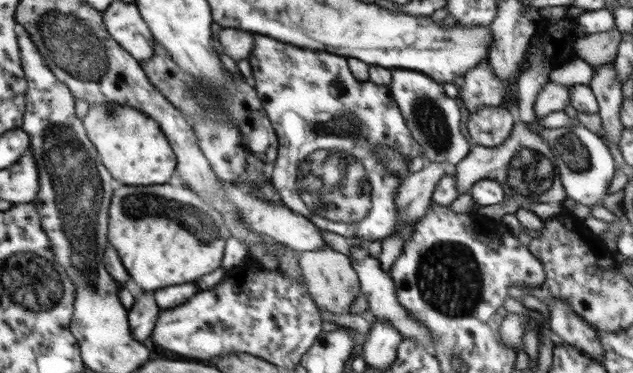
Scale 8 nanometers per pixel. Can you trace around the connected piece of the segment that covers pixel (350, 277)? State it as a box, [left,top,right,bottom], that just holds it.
[298,245,361,315]

